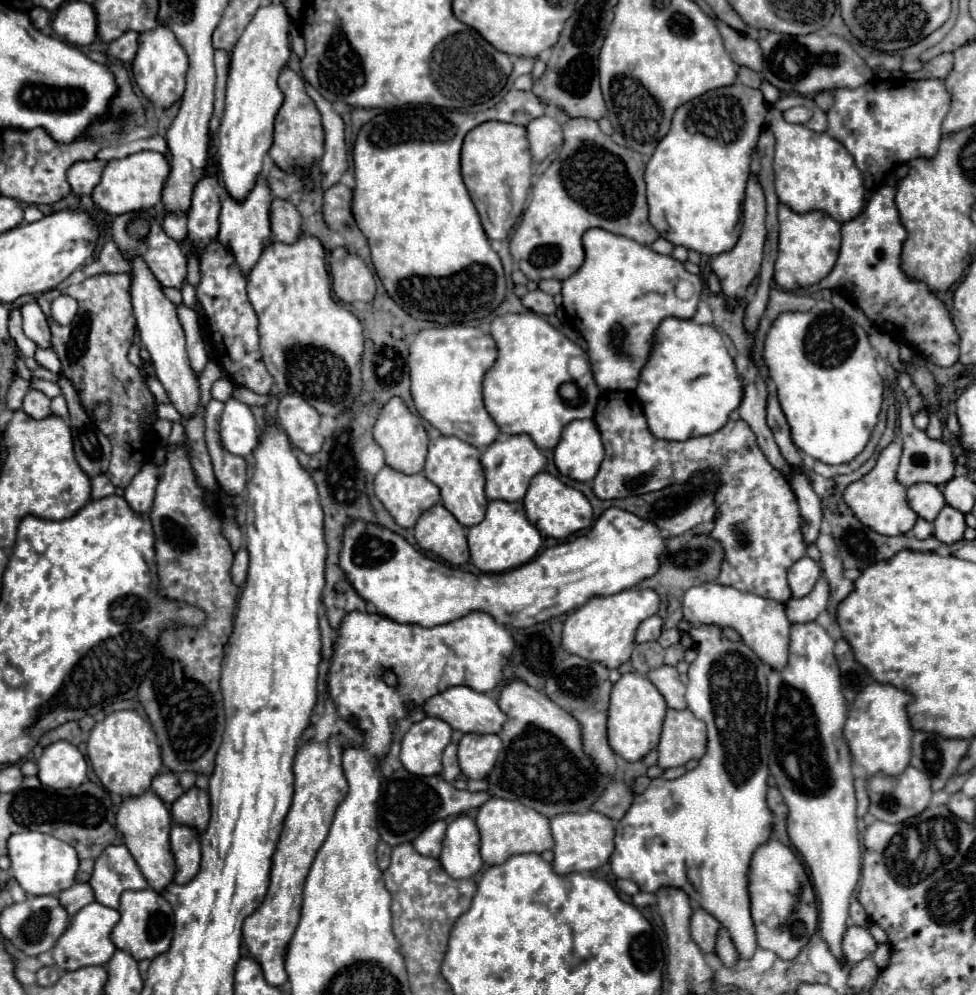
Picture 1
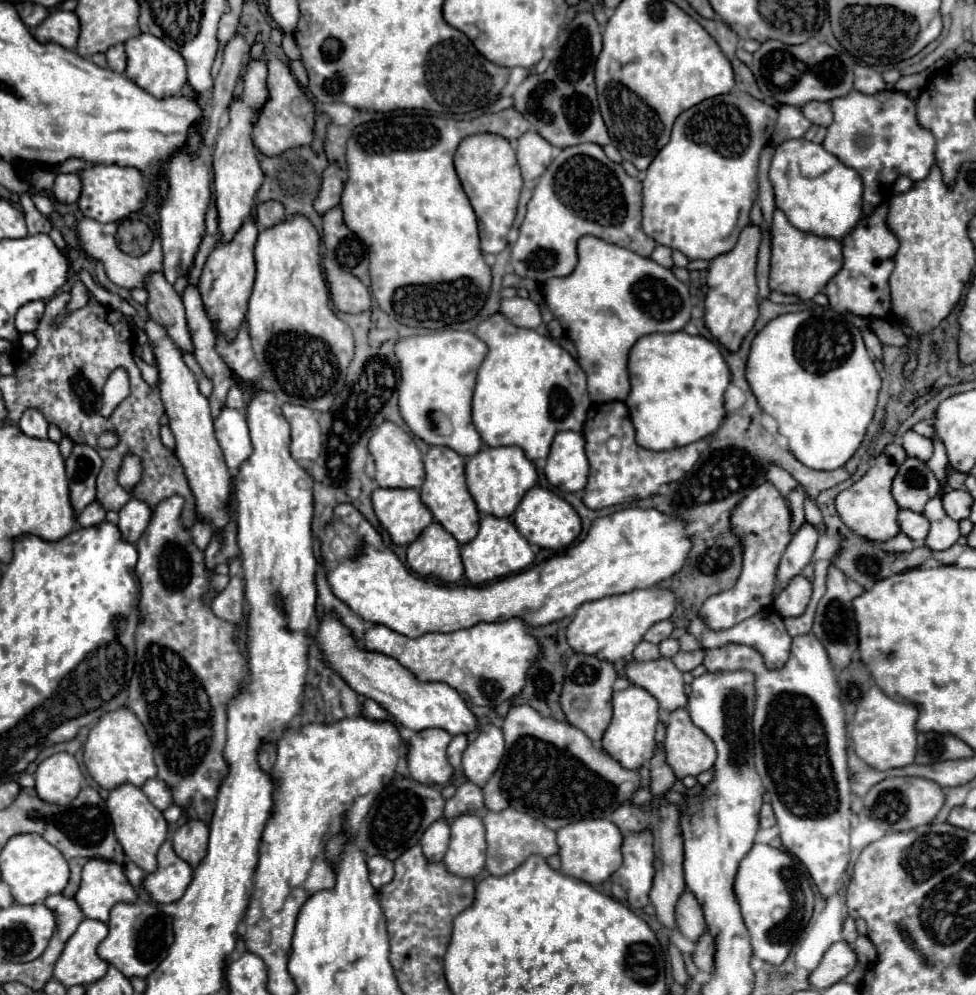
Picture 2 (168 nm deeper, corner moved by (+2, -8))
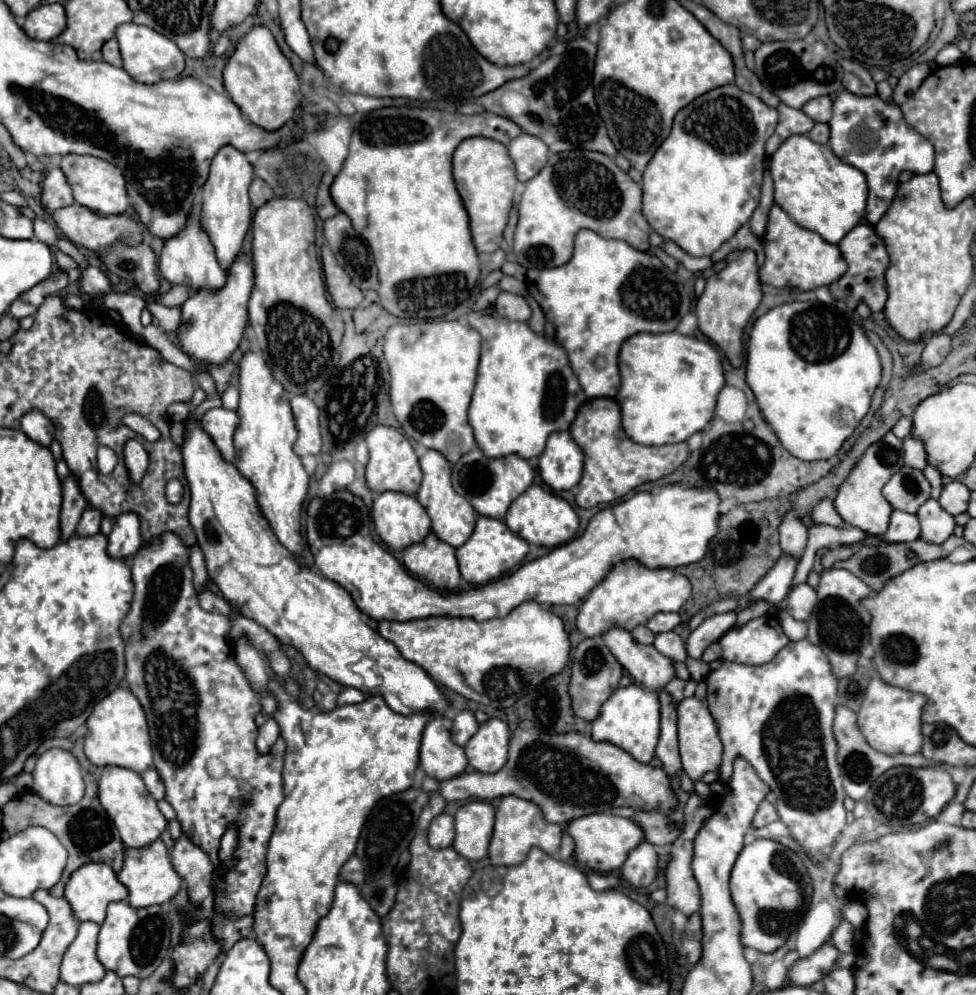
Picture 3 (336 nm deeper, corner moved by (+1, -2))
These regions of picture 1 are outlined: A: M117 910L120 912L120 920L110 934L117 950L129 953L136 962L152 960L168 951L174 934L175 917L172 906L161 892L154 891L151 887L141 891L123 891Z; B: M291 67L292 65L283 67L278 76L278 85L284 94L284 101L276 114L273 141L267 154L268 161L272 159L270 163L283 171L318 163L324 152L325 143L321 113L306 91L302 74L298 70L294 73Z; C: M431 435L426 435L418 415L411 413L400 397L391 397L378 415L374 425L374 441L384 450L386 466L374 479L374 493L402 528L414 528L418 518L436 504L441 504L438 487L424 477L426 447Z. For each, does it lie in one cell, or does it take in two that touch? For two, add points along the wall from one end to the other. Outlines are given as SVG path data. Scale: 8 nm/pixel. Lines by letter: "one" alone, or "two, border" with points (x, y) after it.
A: one
B: one
C: two, border (386, 466), (406, 474), (421, 473)

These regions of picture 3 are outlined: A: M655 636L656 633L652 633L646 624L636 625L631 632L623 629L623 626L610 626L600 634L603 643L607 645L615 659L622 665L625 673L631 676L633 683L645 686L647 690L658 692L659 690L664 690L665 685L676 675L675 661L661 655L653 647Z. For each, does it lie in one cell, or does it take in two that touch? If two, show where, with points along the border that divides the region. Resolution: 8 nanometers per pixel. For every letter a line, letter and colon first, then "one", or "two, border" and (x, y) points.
A: two, border (630, 632), (638, 642), (652, 644)

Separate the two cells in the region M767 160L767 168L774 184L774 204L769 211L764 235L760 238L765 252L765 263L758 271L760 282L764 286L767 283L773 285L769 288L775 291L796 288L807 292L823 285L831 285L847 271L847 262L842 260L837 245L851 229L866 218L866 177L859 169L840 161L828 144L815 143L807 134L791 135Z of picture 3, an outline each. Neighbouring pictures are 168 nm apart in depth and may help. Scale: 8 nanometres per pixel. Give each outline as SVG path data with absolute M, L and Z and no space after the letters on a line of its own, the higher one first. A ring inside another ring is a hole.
M807 134L791 135L767 160L774 184L774 204L797 225L818 233L827 243L838 245L851 229L865 221L866 177L859 169L840 161L828 144L815 143Z
M773 204L771 207L760 241L765 252L765 263L758 271L759 280L764 286L767 286L767 283L773 285L769 288L775 291L794 288L812 291L823 285L831 285L847 271L847 262L842 260L837 245L827 243L818 233L797 225L779 205Z

